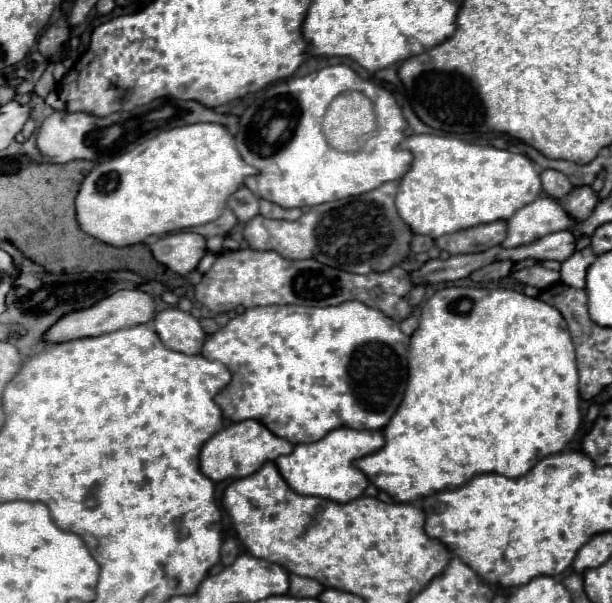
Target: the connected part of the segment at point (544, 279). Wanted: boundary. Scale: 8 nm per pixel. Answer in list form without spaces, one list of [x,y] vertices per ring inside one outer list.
[[[540,264],[536,266],[530,266],[530,268],[522,268],[522,270],[516,270],[510,274],[510,278],[514,278],[521,284],[530,284],[530,286],[536,286],[540,290],[546,290],[550,288],[552,284],[560,282],[560,274],[554,272],[554,270],[548,270]]]

